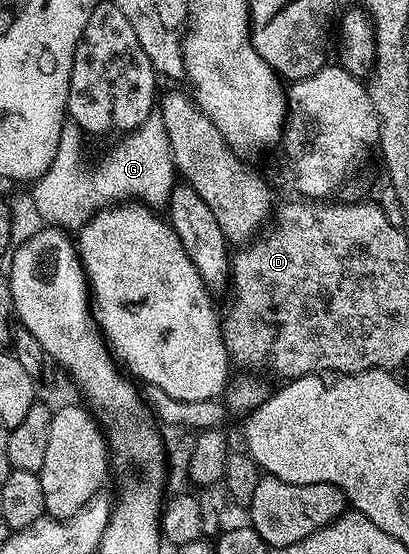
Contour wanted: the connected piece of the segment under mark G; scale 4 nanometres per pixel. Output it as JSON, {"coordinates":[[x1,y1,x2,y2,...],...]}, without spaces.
{"coordinates":[[152,114,140,128,126,133,120,139,123,141,92,172,83,165,83,139,85,136,78,124,64,123,57,158,53,158,46,174,34,181,31,196,35,199,35,212,44,225,78,230,96,212,116,202,166,205,177,183,177,173,169,136,165,134,163,119,158,114]]}

